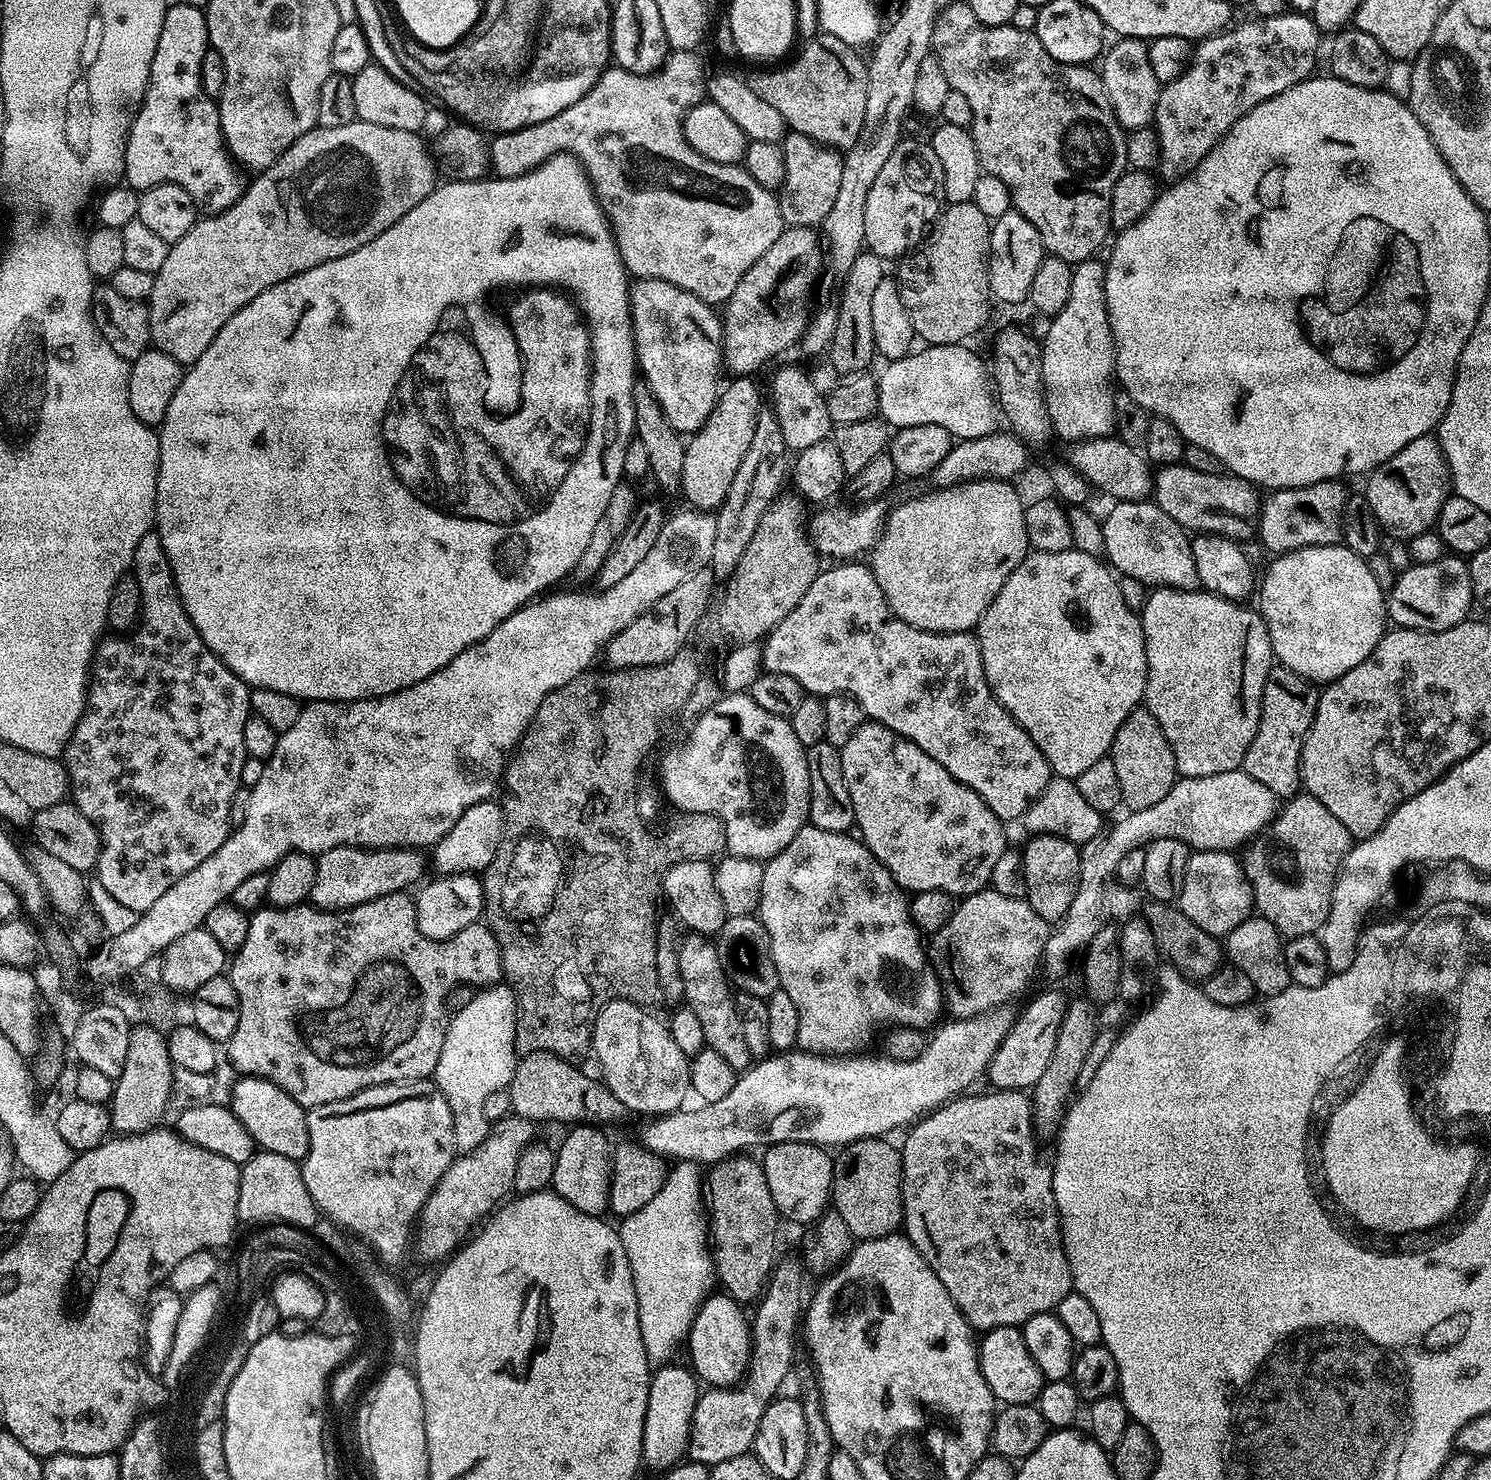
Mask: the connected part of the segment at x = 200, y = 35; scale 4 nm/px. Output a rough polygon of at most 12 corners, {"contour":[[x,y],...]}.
{"contour":[[169,3],[126,142],[133,190],[238,202],[217,101],[205,9]]}

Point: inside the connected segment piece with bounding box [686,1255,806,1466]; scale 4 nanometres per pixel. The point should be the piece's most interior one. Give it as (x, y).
(725, 1423)

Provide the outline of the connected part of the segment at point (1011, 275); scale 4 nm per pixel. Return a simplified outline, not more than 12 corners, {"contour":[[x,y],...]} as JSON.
{"contour":[[1018,211],[991,221],[988,291],[1028,300],[1046,249]]}

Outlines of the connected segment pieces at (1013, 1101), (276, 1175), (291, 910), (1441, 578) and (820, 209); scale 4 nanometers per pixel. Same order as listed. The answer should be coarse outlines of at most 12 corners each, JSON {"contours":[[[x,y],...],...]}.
{"contours":[[[1020,1090],[907,1129],[903,1235],[976,1330],[1074,1291]],[[258,1150],[240,1169],[237,1217],[318,1221],[300,1164]],[[395,892],[261,906],[231,957],[240,1076],[307,1110],[427,1080],[487,923]],[[1456,554],[1413,564],[1386,594],[1387,619],[1458,626],[1474,601]],[[789,131],[779,197],[789,228],[815,229],[834,207],[841,155]]]}

